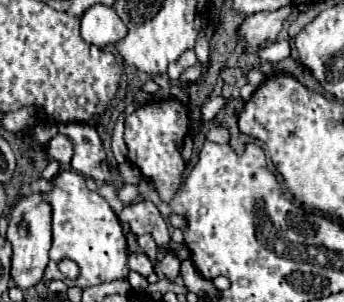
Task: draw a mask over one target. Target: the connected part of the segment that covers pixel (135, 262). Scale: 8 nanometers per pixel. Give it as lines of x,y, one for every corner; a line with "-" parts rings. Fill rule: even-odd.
128,254
128,268
142,274
142,276
150,276
154,272
152,262
144,256
144,254

